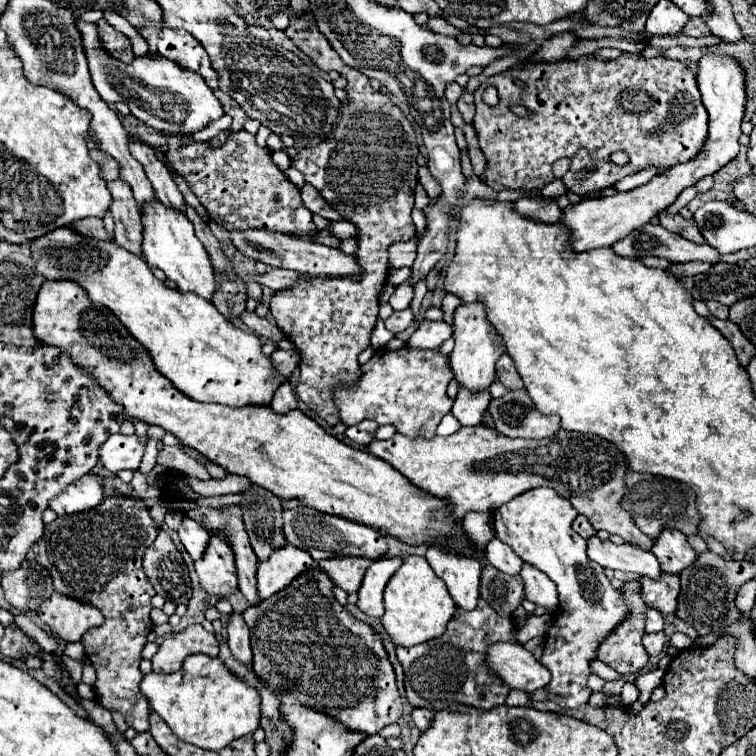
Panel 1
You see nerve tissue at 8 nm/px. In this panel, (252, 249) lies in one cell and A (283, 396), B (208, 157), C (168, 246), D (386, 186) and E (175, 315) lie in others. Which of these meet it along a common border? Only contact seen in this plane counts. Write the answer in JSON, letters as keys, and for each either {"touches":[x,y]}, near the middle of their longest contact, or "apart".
{"A":"apart","B":{"touches":[273,231]},"C":"apart","D":{"touches":[340,275]},"E":"apart"}

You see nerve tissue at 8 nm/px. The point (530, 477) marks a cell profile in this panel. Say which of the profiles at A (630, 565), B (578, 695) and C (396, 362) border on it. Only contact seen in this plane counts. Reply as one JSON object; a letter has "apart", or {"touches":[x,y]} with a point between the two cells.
{"A":{"touches":[638,546]},"B":{"touches":[540,487]},"C":{"touches":[415,437]}}

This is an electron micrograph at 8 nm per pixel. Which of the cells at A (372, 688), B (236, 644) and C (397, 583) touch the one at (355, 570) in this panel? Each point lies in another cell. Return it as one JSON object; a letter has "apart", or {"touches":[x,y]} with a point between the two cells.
{"A":{"touches":[326,574]},"B":"apart","C":"apart"}

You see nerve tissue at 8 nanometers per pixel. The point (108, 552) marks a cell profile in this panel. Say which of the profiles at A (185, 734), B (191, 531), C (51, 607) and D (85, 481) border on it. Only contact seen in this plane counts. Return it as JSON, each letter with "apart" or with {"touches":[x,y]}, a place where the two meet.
{"A":{"touches":[144,696]},"B":"apart","C":{"touches":[87,603]},"D":{"touches":[81,511]}}

